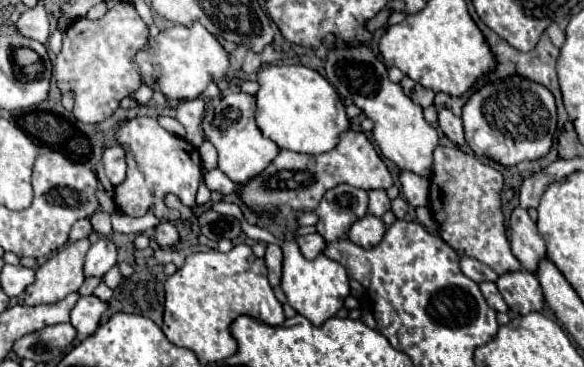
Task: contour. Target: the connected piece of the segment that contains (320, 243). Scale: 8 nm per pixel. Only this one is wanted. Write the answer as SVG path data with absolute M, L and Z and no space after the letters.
M315 232L315 234L307 234L307 236L299 236L297 238L297 244L299 244L299 250L301 254L307 258L307 260L313 260L317 258L323 248L325 248L325 240Z

